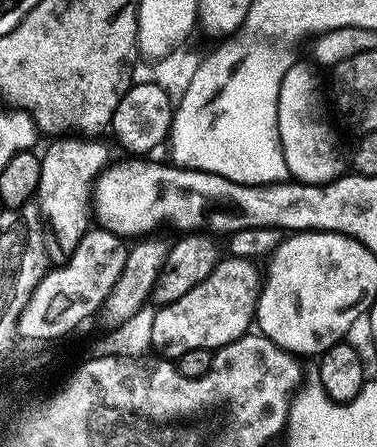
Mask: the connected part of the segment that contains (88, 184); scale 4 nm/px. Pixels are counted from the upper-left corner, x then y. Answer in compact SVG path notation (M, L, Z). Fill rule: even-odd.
M62 135L51 140L54 142L47 147L46 153L41 154L36 208L53 244L55 241L63 251L76 248L82 236L91 228L94 185L103 169L112 161L109 147L102 141L94 140L98 139Z

